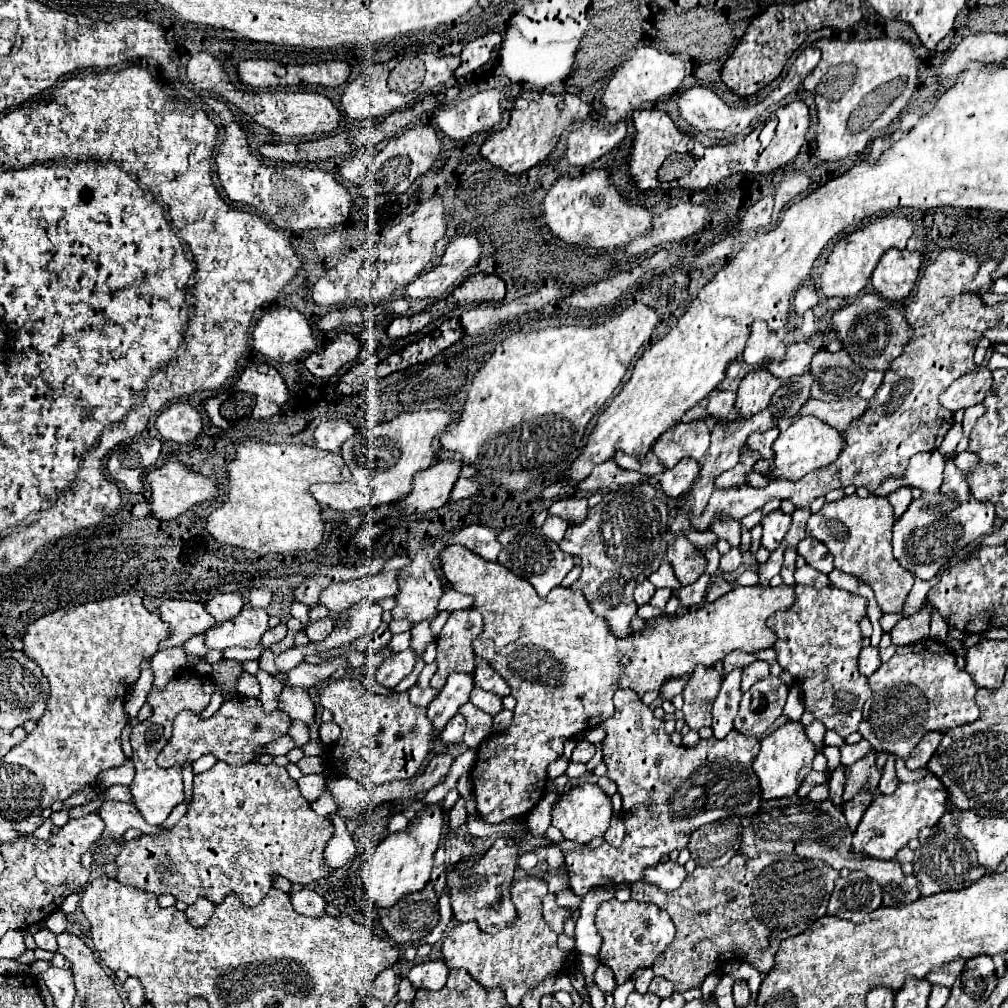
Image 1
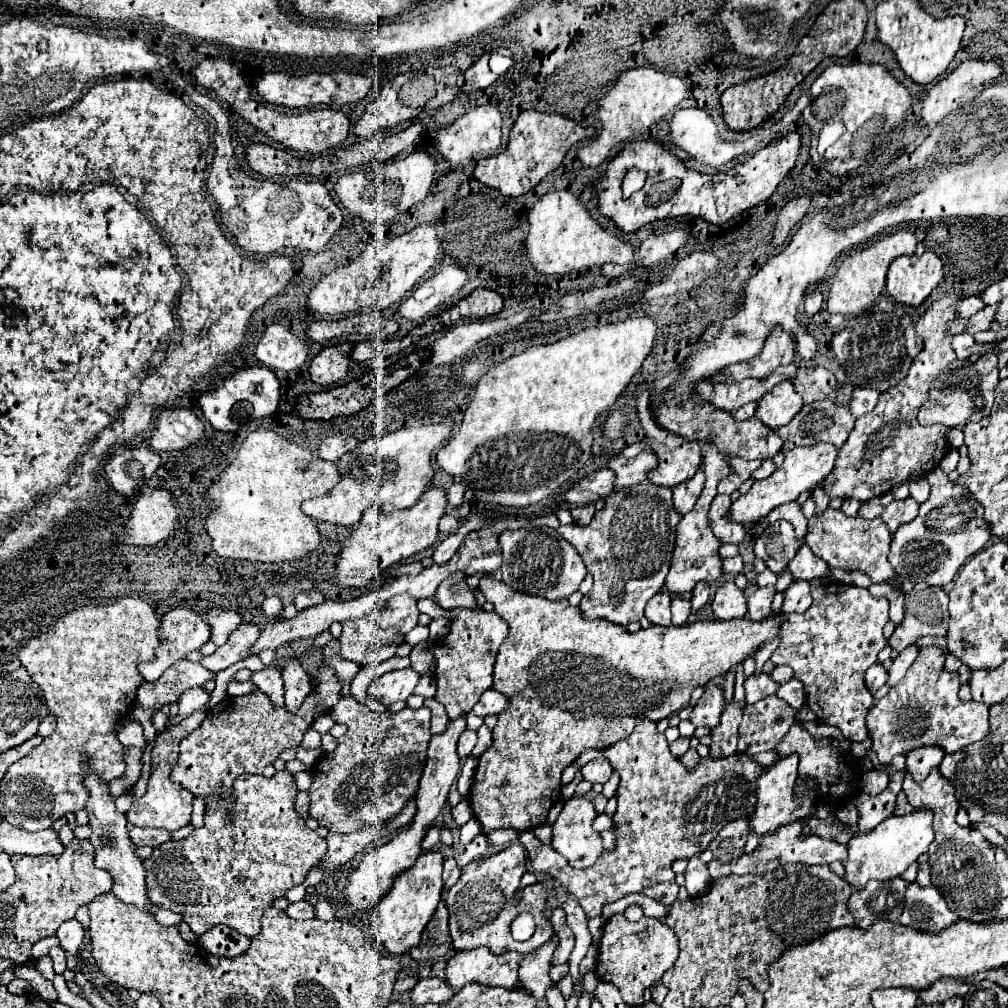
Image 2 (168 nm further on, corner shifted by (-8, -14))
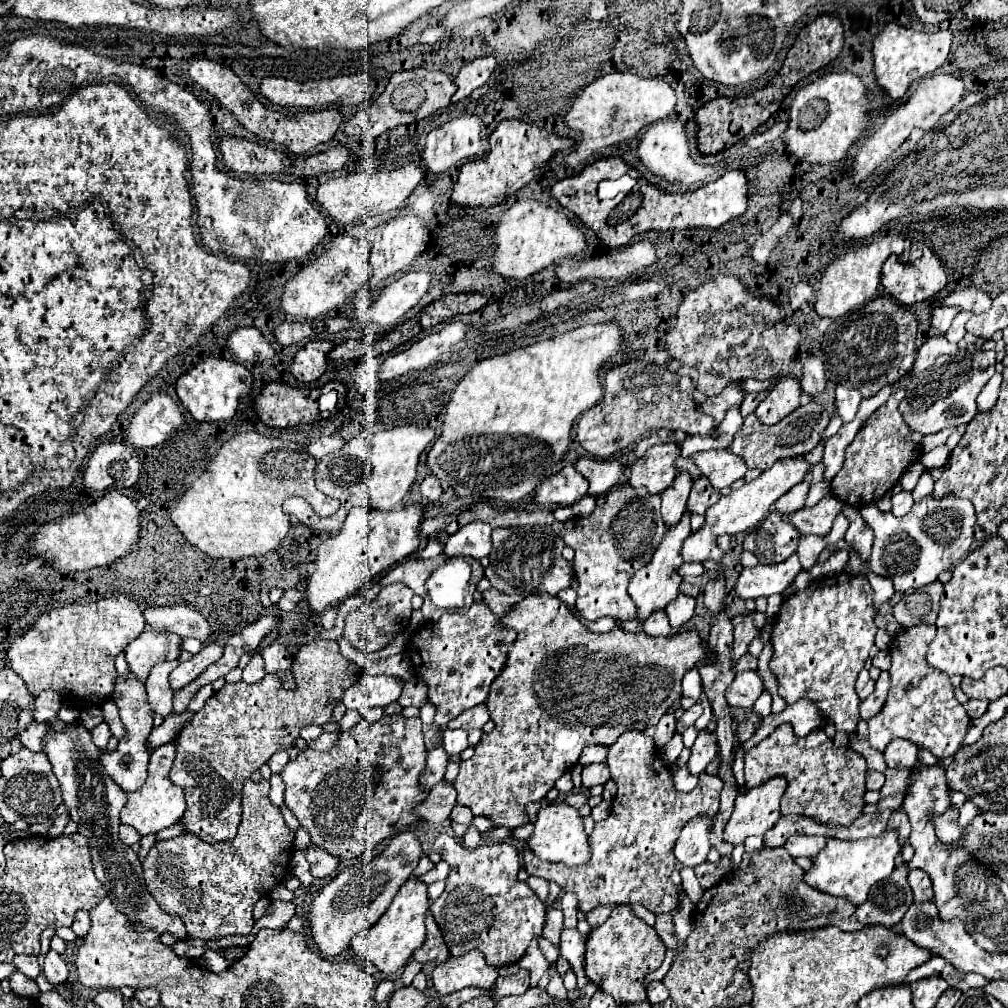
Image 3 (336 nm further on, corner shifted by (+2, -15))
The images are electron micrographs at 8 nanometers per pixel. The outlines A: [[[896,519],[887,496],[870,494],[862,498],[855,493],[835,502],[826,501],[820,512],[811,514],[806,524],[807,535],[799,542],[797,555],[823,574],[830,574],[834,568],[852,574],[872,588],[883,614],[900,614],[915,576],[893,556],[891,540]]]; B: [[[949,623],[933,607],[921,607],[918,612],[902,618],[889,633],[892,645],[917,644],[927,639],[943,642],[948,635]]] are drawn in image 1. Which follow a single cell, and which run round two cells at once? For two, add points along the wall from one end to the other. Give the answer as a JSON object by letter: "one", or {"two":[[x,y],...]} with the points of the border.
{"A":{"two":[[806,535],[818,539],[827,548],[835,567]]},"B":{"two":[[934,609],[930,614],[929,638]]}}

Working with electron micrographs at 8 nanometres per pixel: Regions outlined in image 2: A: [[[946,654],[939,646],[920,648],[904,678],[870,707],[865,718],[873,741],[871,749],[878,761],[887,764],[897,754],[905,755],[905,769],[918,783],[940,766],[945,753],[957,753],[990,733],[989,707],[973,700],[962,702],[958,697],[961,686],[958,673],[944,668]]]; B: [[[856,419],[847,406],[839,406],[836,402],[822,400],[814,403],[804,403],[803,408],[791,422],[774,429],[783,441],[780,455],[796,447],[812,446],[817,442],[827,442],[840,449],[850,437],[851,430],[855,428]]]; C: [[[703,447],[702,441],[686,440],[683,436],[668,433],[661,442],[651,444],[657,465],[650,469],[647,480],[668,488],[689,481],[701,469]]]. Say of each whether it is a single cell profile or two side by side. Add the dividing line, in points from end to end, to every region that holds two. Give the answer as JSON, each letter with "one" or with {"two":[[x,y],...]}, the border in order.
{"A":{"two":[[944,753],[937,745],[922,745],[911,749],[905,755]]},"B":"one","C":"one"}

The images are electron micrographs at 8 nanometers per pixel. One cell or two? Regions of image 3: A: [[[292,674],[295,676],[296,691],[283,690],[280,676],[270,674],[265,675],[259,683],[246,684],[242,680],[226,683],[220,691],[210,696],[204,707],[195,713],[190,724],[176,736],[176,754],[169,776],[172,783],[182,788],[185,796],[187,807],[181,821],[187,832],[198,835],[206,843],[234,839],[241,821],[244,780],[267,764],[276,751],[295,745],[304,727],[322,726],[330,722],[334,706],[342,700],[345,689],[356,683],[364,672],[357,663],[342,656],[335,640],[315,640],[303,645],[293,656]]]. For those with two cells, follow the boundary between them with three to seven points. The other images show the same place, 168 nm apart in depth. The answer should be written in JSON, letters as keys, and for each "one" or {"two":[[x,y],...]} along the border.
{"A":"one"}

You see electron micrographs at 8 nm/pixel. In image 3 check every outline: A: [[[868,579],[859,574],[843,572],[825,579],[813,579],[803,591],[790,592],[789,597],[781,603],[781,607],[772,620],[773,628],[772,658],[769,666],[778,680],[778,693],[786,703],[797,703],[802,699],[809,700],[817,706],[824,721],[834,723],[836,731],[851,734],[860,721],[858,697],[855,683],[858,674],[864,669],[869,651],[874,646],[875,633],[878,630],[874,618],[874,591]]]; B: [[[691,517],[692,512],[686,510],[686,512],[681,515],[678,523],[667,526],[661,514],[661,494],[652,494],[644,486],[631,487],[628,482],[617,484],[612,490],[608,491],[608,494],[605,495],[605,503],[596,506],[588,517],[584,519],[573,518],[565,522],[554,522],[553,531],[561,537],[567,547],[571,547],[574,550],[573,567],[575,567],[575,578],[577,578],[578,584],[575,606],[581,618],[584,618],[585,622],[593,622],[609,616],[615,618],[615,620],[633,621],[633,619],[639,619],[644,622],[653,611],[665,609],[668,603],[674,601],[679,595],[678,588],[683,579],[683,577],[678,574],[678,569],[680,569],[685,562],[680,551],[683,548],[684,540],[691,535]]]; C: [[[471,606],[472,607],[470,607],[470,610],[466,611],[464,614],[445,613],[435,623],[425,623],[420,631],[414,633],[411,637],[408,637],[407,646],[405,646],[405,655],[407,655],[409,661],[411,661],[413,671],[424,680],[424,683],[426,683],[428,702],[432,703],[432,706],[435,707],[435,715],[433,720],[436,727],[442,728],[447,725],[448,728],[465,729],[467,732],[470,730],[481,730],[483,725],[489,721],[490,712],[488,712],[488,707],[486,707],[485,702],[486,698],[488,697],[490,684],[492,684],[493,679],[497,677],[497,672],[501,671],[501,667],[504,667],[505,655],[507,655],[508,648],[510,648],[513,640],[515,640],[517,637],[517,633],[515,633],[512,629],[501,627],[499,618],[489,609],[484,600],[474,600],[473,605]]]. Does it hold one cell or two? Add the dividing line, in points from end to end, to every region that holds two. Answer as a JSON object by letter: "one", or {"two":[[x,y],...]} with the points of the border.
{"A":"one","B":{"two":[[668,526],[651,558],[629,579],[627,584],[627,594],[634,603],[637,618]]},"C":{"two":[[484,703],[482,702],[467,708],[446,724]]}}

